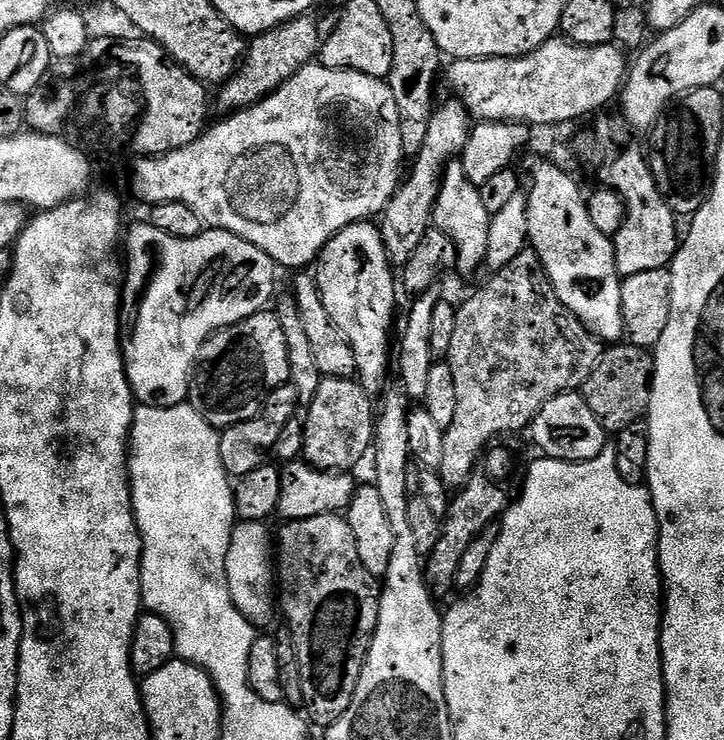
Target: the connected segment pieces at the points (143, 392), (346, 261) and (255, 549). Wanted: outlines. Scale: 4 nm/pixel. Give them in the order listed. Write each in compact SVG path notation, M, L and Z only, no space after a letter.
M141 222L127 229L122 240L122 323L120 350L133 397L146 408L173 408L185 403L200 347L208 337L267 309L276 292L278 265L238 234L208 228L194 238L174 238Z
M367 220L346 226L333 240L326 242L314 264L326 314L330 314L334 326L348 340L350 350L354 350L355 379L364 387L364 393L373 398L385 391L388 359L394 356L392 323L396 320L398 276L392 271L394 265L386 254L380 229Z
M240 522L232 529L230 538L230 550L226 554L226 578L230 598L234 606L257 629L264 630L272 620L272 615L278 612L278 572L274 567L274 536L268 533L269 525L264 522Z

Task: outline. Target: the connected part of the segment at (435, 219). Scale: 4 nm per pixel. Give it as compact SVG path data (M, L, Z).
M459 158L452 160L445 168L443 178L440 179L440 193L432 211L432 222L438 231L450 238L450 242L454 242L457 273L472 276L480 267L482 269L485 267L486 242L490 234L491 221L486 206L482 206L479 187L468 181Z

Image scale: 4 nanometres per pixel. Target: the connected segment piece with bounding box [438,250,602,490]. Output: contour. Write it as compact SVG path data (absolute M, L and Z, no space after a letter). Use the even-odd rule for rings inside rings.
M525 250L522 254L518 254L518 258L514 258L514 262L510 262L505 268L499 269L493 276L496 277L489 284L482 285L464 305L461 303L457 307L454 338L450 341L450 350L446 357L446 363L450 366L450 374L454 374L454 391L458 394L458 407L454 413L454 422L450 422L450 426L444 429L442 462L438 471L440 479L452 490L459 489L467 482L470 474L476 468L477 458L484 453L484 449L489 447L493 441L497 438L504 438L507 432L520 432L523 428L525 431L538 414L538 410L542 410L542 406L546 406L546 402L550 402L550 398L561 396L564 392L575 392L583 389L584 384L594 370L594 366L600 361L602 351L601 341L593 336L588 327L558 298L558 294L554 290L554 286L550 282L550 278L536 252Z

